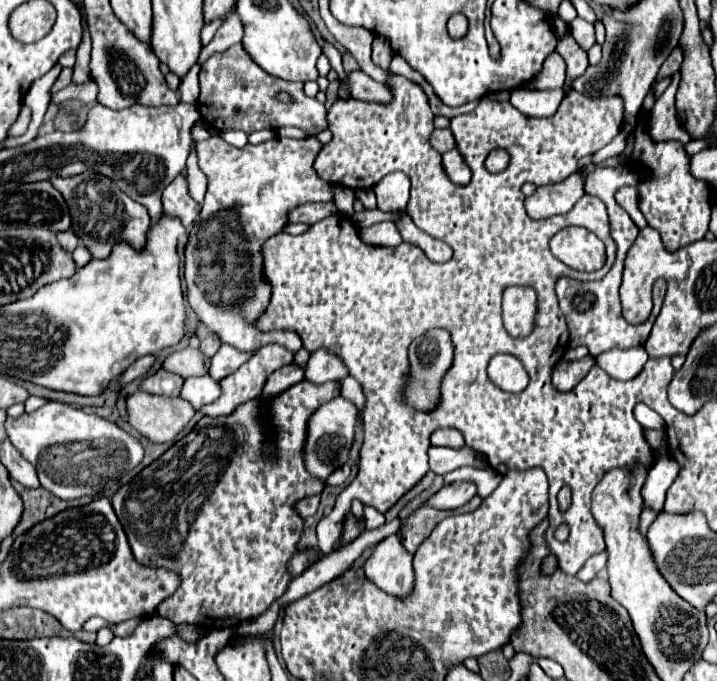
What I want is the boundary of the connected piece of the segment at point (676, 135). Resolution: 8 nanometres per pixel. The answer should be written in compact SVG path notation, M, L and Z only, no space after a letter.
M681 75L671 76L670 87L655 101L648 117L648 131L654 139L674 139L680 143L692 141L692 135L684 129L682 121L678 119L678 109L676 109L676 91L680 83Z

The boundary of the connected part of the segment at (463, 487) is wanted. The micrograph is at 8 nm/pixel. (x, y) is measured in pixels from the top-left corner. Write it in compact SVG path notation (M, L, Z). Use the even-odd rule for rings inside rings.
M452 483L444 485L438 493L434 493L426 505L434 509L456 509L470 501L476 495L476 485L474 483Z

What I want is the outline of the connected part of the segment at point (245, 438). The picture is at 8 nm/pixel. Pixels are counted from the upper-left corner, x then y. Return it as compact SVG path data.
M300 381L298 385L290 387L286 393L282 393L282 397L276 397L274 401L270 401L270 425L274 425L274 429L278 429L278 461L266 461L262 457L262 443L266 439L266 429L262 429L262 421L256 421L256 411L258 411L258 403L256 401L248 401L244 405L240 405L234 413L230 415L222 415L222 417L202 417L196 427L184 435L180 441L176 441L160 459L152 461L148 467L144 467L128 485L122 485L114 497L112 497L112 507L128 535L130 547L134 557L138 559L138 563L144 565L152 565L152 567L164 567L164 569L172 569L182 577L182 585L176 589L176 593L162 601L162 605L158 605L158 613L160 617L166 617L174 623L192 623L192 625L202 625L206 629L234 629L238 623L258 617L260 613L264 613L270 603L274 599L278 599L288 583L290 583L290 575L286 573L286 561L290 559L290 553L294 553L298 537L302 533L302 519L294 513L292 505L308 495L316 495L324 489L324 483L318 481L316 477L310 477L310 473L306 473L306 467L302 465L302 441L306 441L306 421L308 417L314 413L314 409L318 409L322 403L334 399L338 395L338 383L330 381L330 383L322 383L322 385L312 385L308 381Z

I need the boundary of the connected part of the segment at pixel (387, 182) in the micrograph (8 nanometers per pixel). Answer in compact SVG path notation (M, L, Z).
M390 173L372 189L376 196L377 208L384 212L403 211L408 205L410 179L404 173Z

